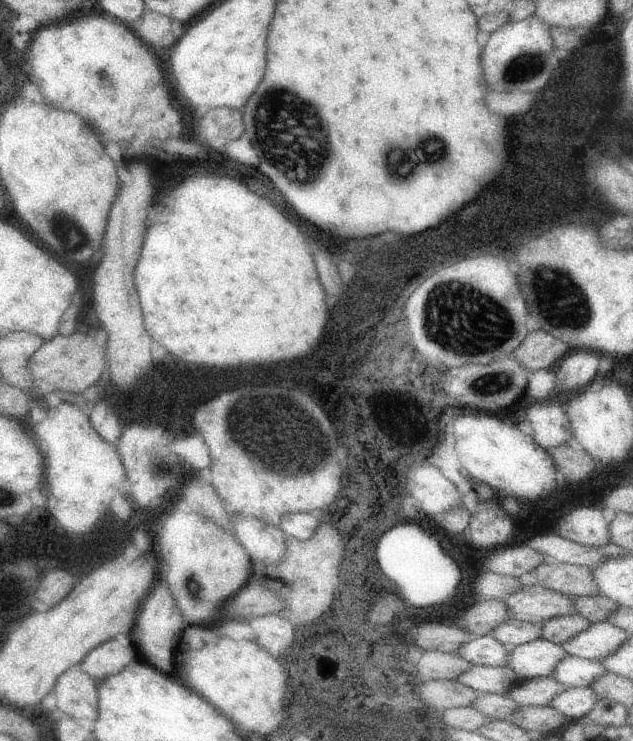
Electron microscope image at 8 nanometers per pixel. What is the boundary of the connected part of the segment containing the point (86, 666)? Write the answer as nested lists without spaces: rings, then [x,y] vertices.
[[[117,638],[111,642],[105,642],[103,646],[95,648],[81,664],[81,670],[89,674],[95,682],[105,682],[111,676],[121,674],[131,662],[135,662],[139,656],[139,650],[133,646],[133,642],[127,642],[125,638]]]

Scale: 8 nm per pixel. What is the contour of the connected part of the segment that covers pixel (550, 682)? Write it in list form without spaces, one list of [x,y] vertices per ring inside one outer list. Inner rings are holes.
[[[533,678],[523,680],[521,684],[513,686],[507,696],[513,698],[521,708],[547,708],[555,696],[565,692],[569,686],[557,682],[555,678]]]

